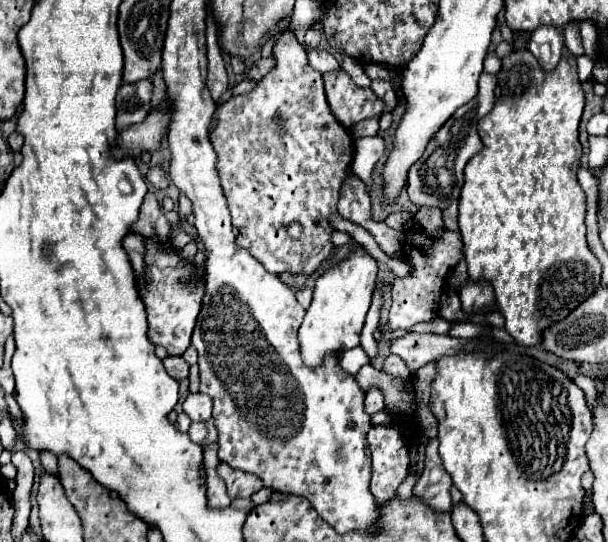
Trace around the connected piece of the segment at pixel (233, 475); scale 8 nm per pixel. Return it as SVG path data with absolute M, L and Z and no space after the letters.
M226 462L218 464L216 474L224 480L224 484L228 488L228 496L232 500L236 500L236 498L252 498L252 494L256 494L264 486L258 476L236 470L236 468L228 466Z

